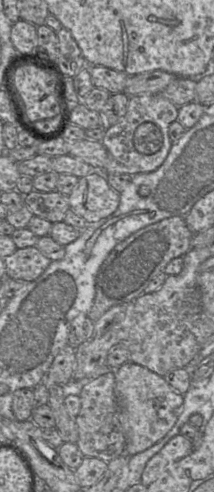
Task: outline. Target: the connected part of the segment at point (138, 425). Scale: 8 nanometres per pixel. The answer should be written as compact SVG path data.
M133 362L121 365L114 374L120 423L126 438L125 455L133 456L148 449L169 432L181 412L184 397L164 377Z

